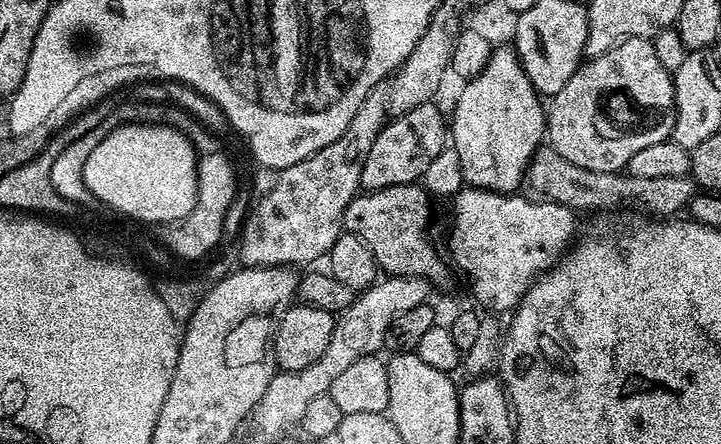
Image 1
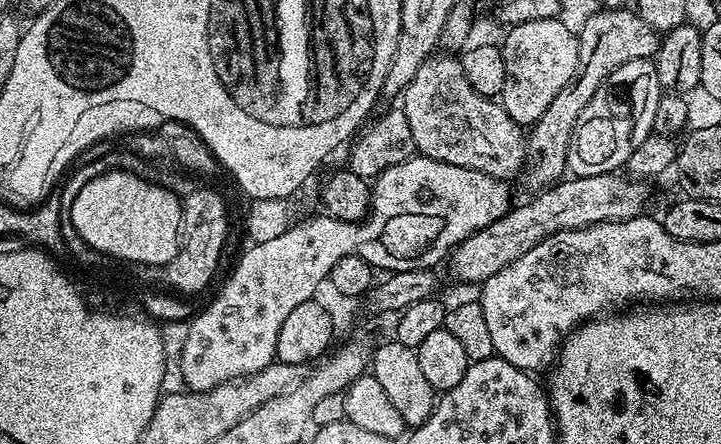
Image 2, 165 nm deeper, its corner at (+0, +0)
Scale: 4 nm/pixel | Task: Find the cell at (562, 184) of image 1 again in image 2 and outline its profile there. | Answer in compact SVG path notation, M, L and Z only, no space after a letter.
M433 54L424 60L418 74L402 94L402 107L406 122L410 122L410 131L414 133L414 146L419 155L446 162L450 166L466 166L505 182L512 182L515 176L521 175L526 164L525 129L516 124L510 114L506 114L503 104L491 96L483 96L470 86L463 74L461 61L455 55Z

